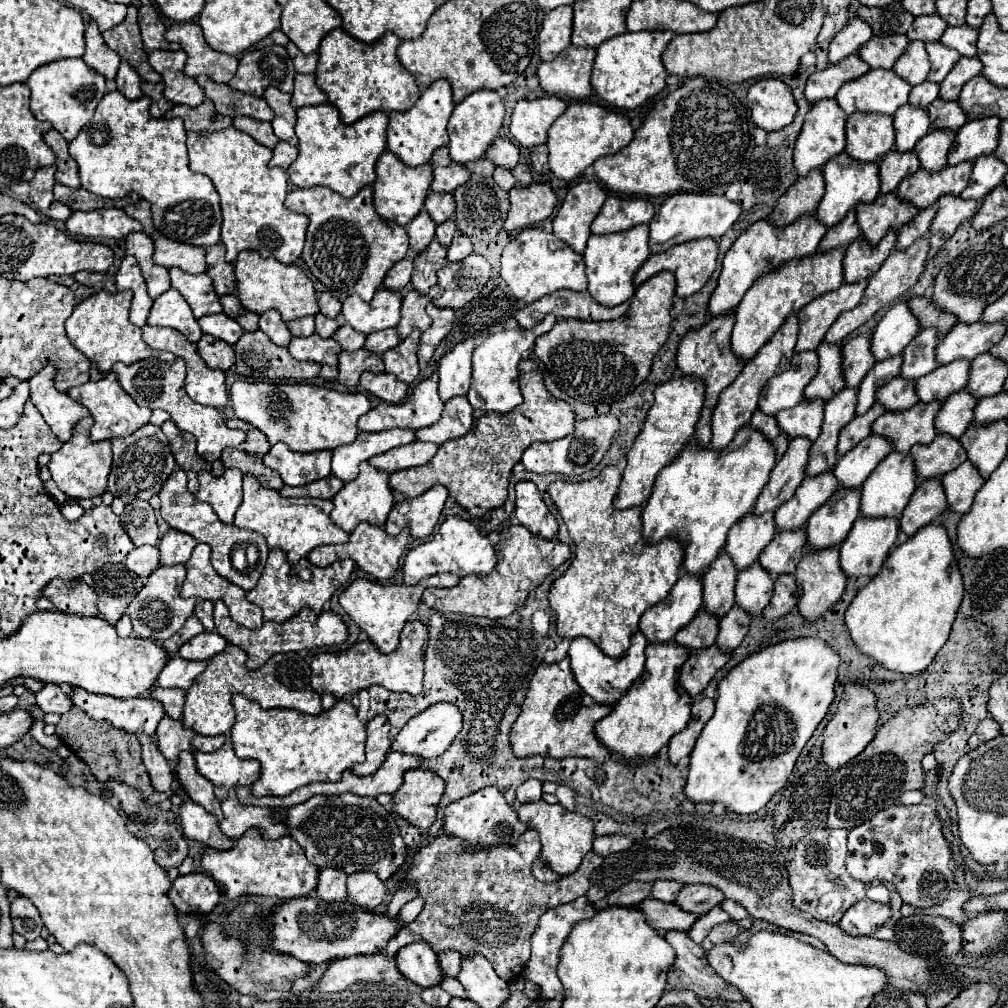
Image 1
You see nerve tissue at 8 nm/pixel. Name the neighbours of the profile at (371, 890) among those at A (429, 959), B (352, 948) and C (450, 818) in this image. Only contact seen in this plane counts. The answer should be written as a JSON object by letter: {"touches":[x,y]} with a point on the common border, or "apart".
{"A":"apart","B":{"touches":[357,904]},"C":"apart"}

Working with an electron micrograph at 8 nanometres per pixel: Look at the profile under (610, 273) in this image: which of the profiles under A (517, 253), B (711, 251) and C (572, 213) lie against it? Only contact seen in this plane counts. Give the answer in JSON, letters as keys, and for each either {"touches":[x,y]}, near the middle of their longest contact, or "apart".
{"A":{"touches":[585,271]},"B":{"touches":[637,271]},"C":{"touches":[586,243]}}

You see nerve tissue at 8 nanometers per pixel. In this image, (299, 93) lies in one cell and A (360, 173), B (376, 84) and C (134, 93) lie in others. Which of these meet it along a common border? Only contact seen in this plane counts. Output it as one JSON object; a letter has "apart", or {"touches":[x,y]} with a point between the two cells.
{"A":{"touches":[310,105]},"B":{"touches":[320,88]},"C":"apart"}

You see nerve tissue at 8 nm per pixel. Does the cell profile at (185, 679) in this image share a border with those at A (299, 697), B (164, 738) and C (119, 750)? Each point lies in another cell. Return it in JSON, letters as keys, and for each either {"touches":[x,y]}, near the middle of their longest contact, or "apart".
{"A":{"touches":[197,676]},"B":"apart","C":"apart"}

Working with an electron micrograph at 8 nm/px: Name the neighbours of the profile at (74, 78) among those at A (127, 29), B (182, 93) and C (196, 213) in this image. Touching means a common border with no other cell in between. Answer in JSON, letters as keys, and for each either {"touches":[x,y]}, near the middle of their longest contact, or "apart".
{"A":"apart","B":"apart","C":{"touches":[90,119]}}

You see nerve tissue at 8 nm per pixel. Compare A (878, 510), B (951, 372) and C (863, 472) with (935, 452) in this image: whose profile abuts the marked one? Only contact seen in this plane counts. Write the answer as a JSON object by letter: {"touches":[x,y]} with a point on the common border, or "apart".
{"A":{"touches":[913,466]},"B":"apart","C":"apart"}

